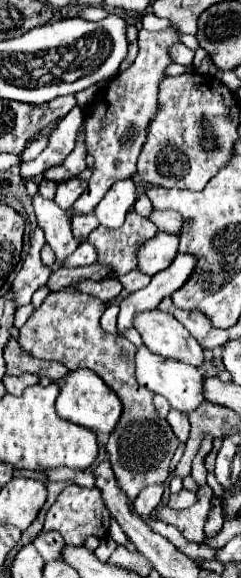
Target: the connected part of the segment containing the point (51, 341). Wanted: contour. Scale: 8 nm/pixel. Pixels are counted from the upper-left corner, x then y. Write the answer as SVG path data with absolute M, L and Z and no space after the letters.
M62 289L56 293L50 293L44 303L32 313L32 317L24 323L20 329L18 343L20 347L30 353L32 357L38 359L50 359L66 365L68 369L90 369L96 375L104 379L104 383L116 391L124 405L124 413L118 421L118 427L110 435L106 443L106 453L112 463L112 471L116 475L118 485L126 493L130 501L130 509L136 517L146 521L156 533L172 541L182 553L186 553L190 559L212 559L214 551L212 547L204 543L190 543L186 541L176 527L166 525L162 521L154 521L152 517L142 517L136 513L132 507L140 489L148 485L160 485L170 477L170 461L174 457L174 451L178 447L178 439L174 431L170 429L166 419L160 419L156 415L156 409L152 405L154 393L148 389L142 389L134 377L134 357L136 357L136 347L124 339L122 335L110 335L100 327L100 317L106 309L106 303L98 301L96 297L78 293L76 289Z

